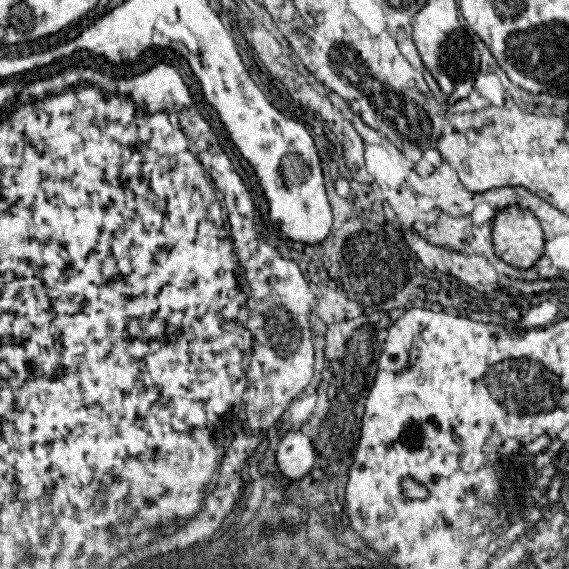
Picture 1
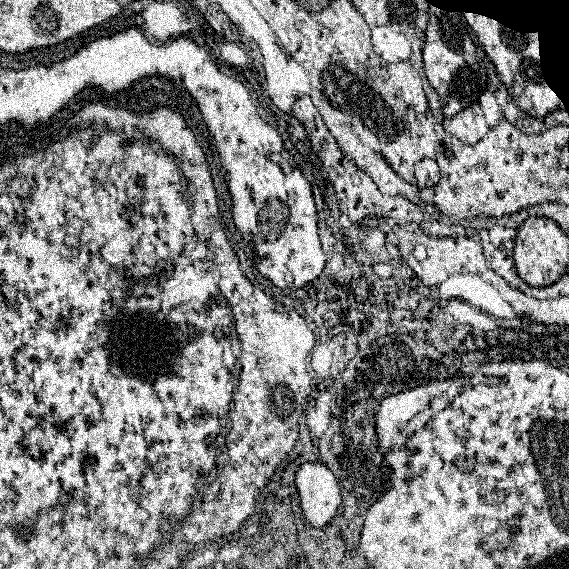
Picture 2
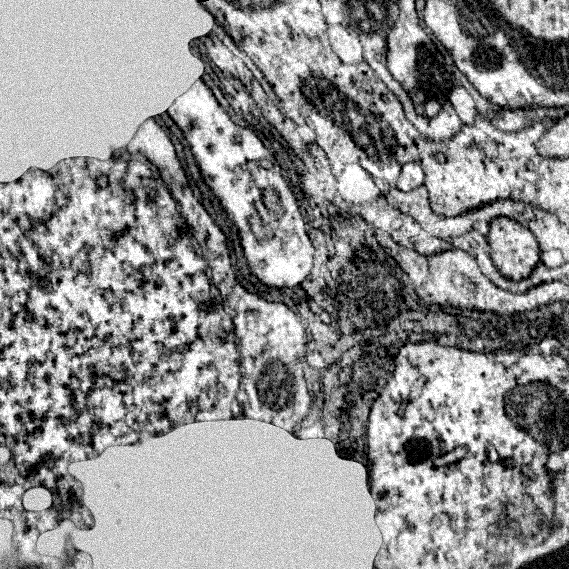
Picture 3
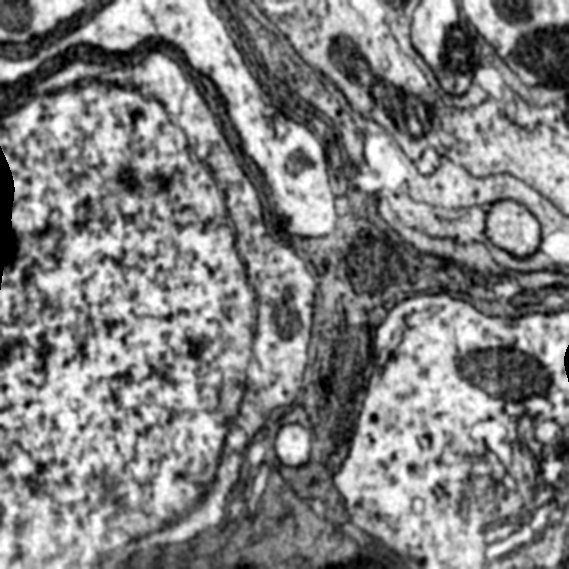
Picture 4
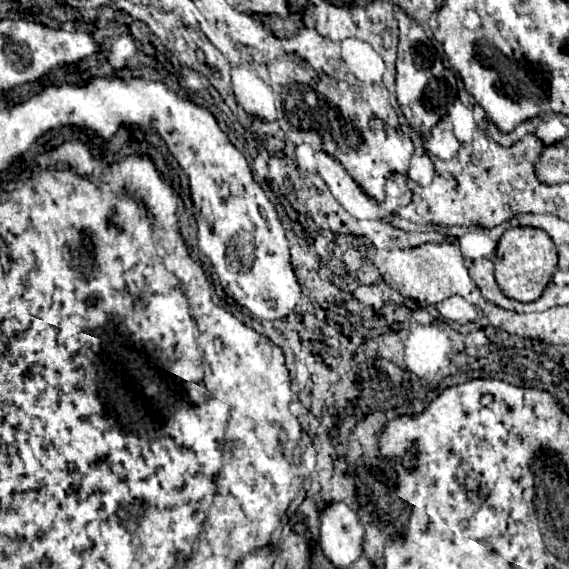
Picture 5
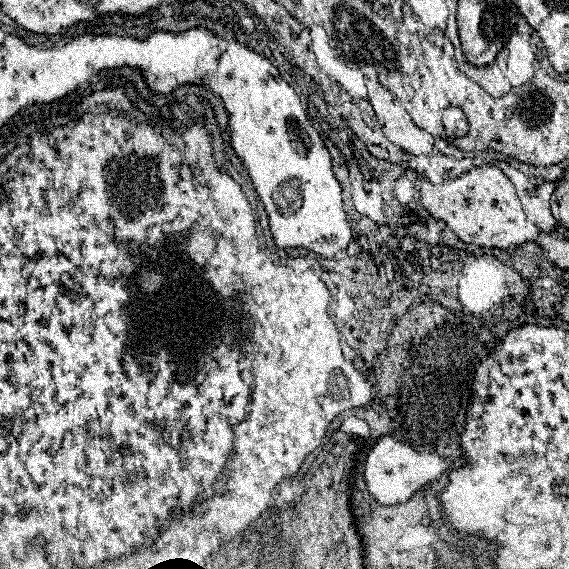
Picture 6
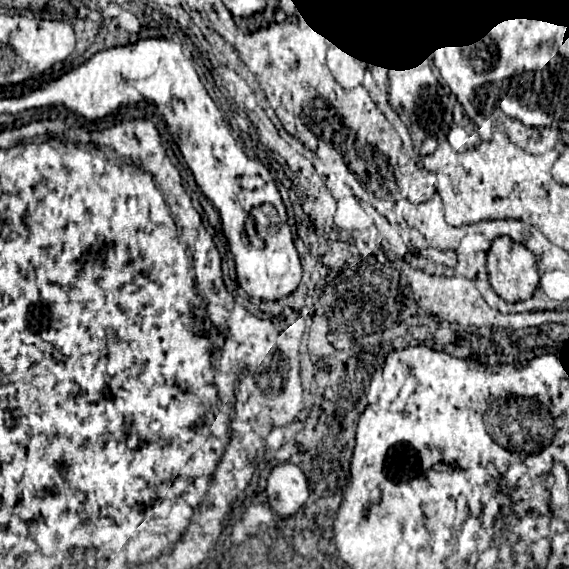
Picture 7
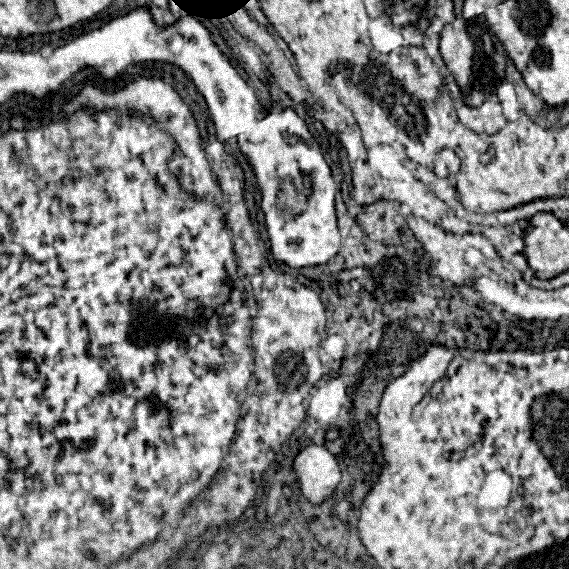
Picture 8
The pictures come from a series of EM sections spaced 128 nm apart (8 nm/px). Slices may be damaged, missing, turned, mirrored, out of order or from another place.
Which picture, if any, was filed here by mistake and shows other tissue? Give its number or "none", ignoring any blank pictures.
none

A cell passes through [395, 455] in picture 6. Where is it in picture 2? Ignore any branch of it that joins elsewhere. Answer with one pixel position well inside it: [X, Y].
[321, 497]

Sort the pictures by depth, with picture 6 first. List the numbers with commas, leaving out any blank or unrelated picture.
6, 5, 2, 8, 3, 7, 1, 4

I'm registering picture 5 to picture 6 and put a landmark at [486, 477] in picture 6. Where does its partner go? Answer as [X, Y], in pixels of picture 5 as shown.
[453, 554]

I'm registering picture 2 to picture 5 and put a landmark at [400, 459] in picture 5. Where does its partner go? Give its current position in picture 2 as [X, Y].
[415, 445]

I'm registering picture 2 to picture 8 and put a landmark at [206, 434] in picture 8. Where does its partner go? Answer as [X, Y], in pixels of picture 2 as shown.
[197, 447]

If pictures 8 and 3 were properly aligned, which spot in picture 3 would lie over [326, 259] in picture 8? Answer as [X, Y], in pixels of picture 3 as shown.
[300, 288]

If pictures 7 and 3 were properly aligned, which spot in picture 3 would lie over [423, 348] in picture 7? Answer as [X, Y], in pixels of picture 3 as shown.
[426, 331]

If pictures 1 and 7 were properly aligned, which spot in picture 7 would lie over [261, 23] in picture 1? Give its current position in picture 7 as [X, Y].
[234, 69]

